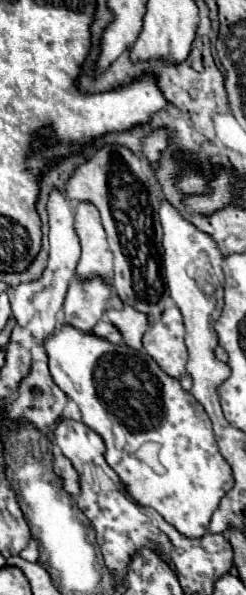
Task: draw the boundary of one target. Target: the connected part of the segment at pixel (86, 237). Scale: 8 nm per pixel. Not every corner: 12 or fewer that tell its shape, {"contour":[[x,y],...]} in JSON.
{"contour":[[79,202],[77,274],[113,278],[113,252],[97,208]]}

